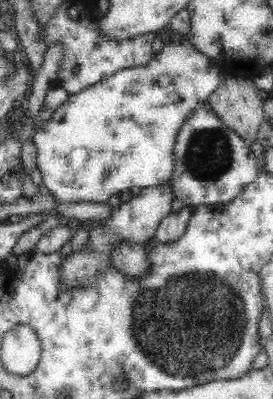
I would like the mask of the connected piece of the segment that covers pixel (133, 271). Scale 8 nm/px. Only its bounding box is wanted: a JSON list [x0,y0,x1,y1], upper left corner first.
[112,243,149,279]

